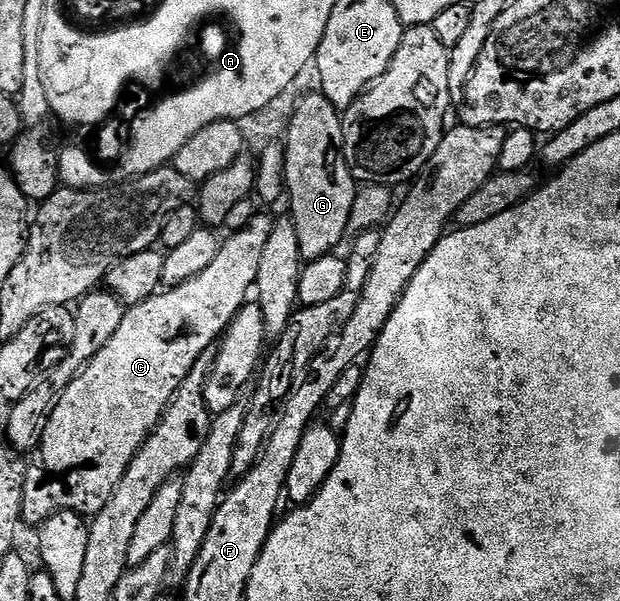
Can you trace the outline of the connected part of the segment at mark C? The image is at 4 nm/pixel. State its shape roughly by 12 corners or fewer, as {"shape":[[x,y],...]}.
{"shape":[[275,219],[124,314],[58,392],[24,524],[93,517],[248,302]]}

